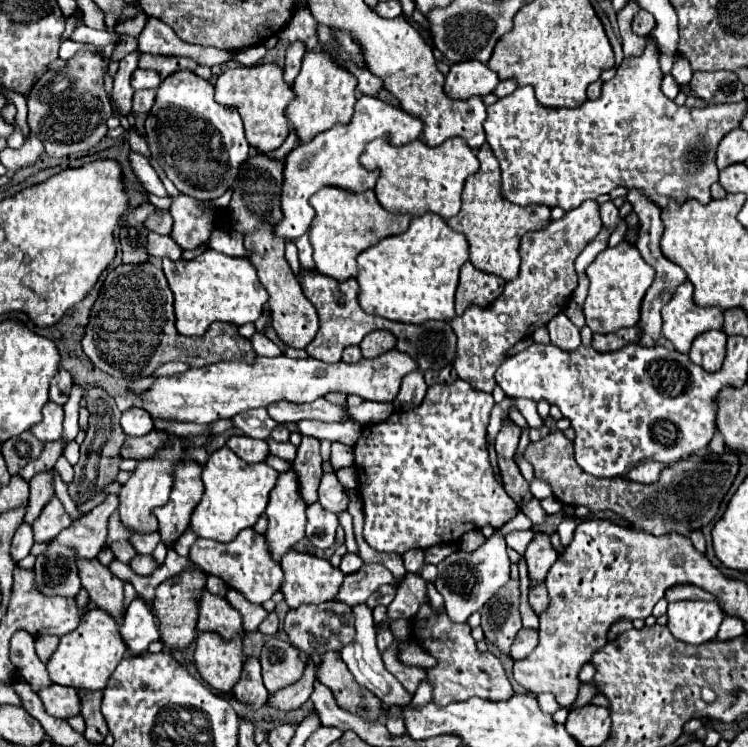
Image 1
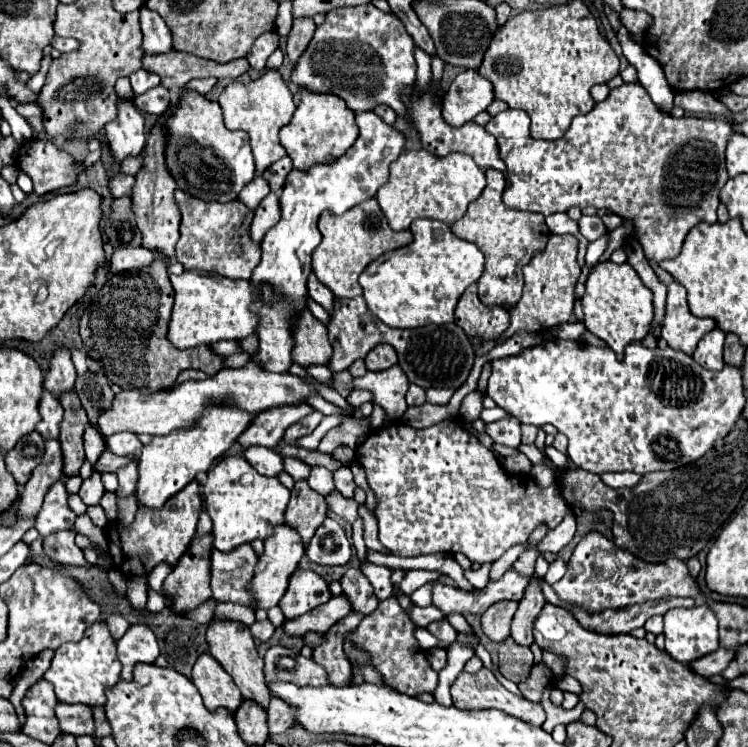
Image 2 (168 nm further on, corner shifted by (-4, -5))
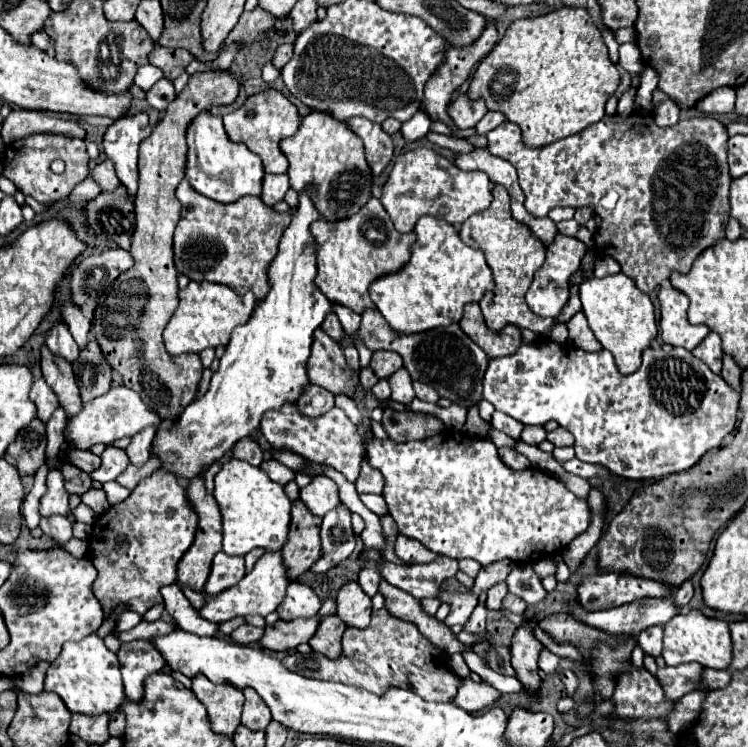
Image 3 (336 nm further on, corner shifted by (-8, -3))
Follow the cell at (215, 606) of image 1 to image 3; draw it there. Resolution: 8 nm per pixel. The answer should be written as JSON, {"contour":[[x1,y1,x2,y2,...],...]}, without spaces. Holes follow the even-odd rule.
{"contour":[[246,688,244,696,246,696,246,702,242,712,242,724,248,726,250,730,264,730,272,720,270,708,262,704,262,698,258,696,258,692,254,692,254,688]]}

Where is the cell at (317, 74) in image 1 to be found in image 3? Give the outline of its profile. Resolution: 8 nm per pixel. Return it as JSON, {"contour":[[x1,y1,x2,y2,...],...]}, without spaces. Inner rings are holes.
{"contour":[[310,112,302,118,298,132,280,142,280,148,290,162,290,186,296,192,304,190,306,184,312,182,318,186,314,204,324,220,342,220,352,216,368,202,372,174,364,158,362,140,346,122,334,120,328,112]]}

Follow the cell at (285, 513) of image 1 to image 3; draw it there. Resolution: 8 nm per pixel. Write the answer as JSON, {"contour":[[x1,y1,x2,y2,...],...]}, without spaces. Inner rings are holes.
{"contour":[[266,552,254,566,250,574,246,574,240,582,240,592,222,592,218,596,206,596,206,606,200,610,200,614,210,622,224,622,234,616,248,616,248,614,260,614,268,616,278,608,278,604,286,596,286,588,290,584,290,578,286,576,286,566,282,564,282,552]]}

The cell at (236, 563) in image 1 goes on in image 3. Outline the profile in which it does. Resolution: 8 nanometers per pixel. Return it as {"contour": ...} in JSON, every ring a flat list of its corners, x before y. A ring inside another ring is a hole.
{"contour":[[218,552,212,560,212,572,206,582,206,594,216,596,226,588,238,584,244,576,244,556,226,556,226,552]]}

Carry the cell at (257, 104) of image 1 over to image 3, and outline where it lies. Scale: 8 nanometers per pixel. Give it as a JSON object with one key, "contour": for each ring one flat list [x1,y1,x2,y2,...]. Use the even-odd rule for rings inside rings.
{"contour":[[266,88,258,94,252,94,246,98,246,102,236,108,234,112,224,116,224,126,234,142,244,142,250,152,258,154,262,158,264,170,270,174,284,174,288,170,288,160,284,152,280,150,278,142,286,136,292,136,300,126,300,114,298,108,276,88]]}

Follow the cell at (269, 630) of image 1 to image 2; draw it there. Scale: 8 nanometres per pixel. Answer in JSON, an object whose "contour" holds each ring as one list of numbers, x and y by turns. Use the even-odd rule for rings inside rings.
{"contour":[[270,620,254,622,254,624,250,626,250,634,252,634,254,638,262,640,262,642,268,642,268,640,270,640,270,636,274,634,274,626,272,626,272,622,270,622]]}

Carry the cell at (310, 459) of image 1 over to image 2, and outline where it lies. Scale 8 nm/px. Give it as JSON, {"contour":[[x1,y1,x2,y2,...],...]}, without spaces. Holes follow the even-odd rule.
{"contour":[[300,480,294,484,294,490,284,514,284,524,298,530,302,544,308,546,316,528,324,522,326,512,328,512,326,500,320,494,314,494,314,490,306,486,306,480]]}

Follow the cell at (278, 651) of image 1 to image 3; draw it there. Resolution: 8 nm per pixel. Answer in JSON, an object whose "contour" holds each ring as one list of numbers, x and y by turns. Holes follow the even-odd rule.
{"contour":[[386,608,372,612,372,622,368,628,346,628,342,636,342,656,336,662,318,652,292,652,282,658,282,664,306,678,340,682,370,690,374,694,384,694,388,686,398,686,432,702,448,702,456,694,460,682,460,678,446,668,444,652,430,644,430,640,420,634,416,624,390,616]]}

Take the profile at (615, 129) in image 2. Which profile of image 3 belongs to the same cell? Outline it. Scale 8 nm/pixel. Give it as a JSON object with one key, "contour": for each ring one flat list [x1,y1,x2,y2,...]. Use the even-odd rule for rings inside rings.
{"contour":[[634,110,628,116,606,114,602,120,590,124,590,128,542,148,528,148,522,144,522,130,506,120,490,130,486,138,490,152,506,158,518,170,520,188,526,196,524,208,530,214,544,218,556,206,588,206,602,216,598,234,594,234,598,254,618,260,622,272,634,278,636,286,646,294,668,280,672,270,688,272,698,252,724,238,724,228,730,218,728,188,732,182,726,162,728,130,722,122,710,116,688,118,662,128,656,124,652,112]]}

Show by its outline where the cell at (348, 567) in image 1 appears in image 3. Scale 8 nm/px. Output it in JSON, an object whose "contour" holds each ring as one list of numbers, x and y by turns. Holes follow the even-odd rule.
{"contour":[[348,582,338,592,338,616,356,628,366,628,372,614,372,598,360,588,358,582]]}

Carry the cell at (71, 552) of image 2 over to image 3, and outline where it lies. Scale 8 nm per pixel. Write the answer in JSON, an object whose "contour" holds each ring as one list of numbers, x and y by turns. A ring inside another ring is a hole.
{"contour":[[50,516,40,520,40,528,46,536,50,536,56,544,66,546,72,538,72,520,68,516]]}

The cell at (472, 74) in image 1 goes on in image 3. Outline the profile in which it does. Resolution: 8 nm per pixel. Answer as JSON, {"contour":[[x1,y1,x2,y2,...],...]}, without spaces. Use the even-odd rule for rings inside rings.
{"contour":[[464,92,464,94,458,94,456,100,450,102,448,106,448,116,454,120,454,124,458,128,472,128,478,124,478,120,486,114,486,102,482,100,470,100,470,96]]}

